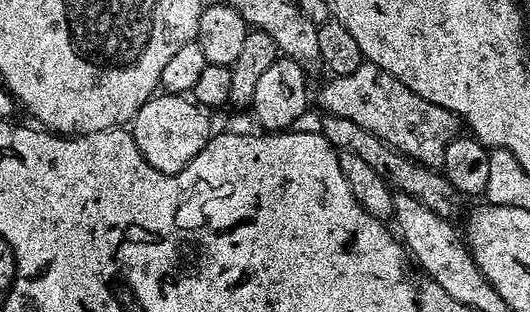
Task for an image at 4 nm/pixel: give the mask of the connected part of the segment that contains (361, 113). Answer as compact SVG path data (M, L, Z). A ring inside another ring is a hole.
M371 63L360 65L358 71L350 71L350 75L333 76L331 80L332 82L320 93L320 105L324 108L325 114L333 117L345 117L358 123L358 127L370 131L378 139L387 143L390 148L397 149L406 157L412 157L418 163L433 167L443 166L446 147L450 142L456 140L462 129L461 122L455 113L446 111L446 107L438 107L434 103L414 95L414 91L410 91L410 87L406 87L401 81L394 79L394 75L382 71Z

